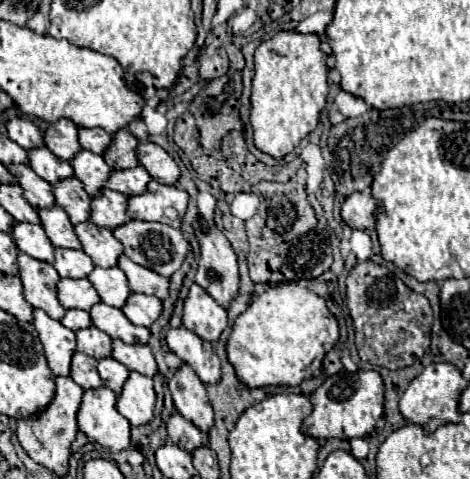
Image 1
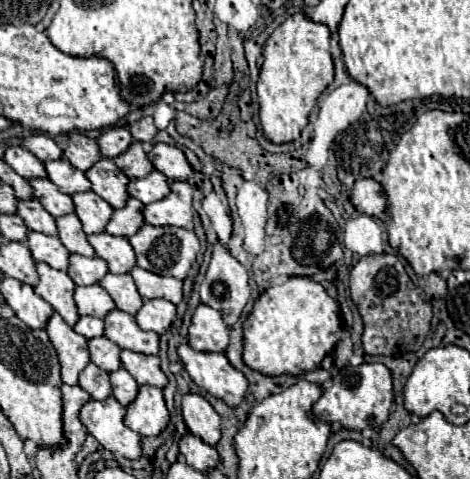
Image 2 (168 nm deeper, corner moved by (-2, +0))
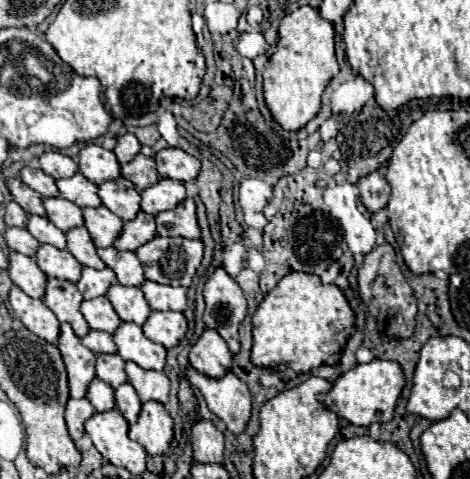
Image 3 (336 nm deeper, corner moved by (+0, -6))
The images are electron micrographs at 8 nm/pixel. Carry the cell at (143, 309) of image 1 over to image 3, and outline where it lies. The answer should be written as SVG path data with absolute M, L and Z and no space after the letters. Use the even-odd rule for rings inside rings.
M152 311L152 315L148 317L148 321L144 323L144 335L154 341L154 343L160 343L164 347L174 347L178 345L186 331L188 331L188 325L186 325L186 317L182 313L176 313L176 311Z

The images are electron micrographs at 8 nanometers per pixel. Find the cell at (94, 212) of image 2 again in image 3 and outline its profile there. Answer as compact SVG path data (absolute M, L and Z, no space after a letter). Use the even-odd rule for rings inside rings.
M84 207L82 211L86 229L92 235L96 247L112 247L124 227L124 221L106 207L96 207L96 209Z

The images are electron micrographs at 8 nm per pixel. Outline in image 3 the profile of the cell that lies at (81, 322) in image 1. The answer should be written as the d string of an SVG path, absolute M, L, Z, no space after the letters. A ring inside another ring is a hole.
M90 331L84 339L82 339L82 345L86 345L90 351L94 351L96 355L100 353L118 353L116 351L116 343L112 341L112 337L104 331Z

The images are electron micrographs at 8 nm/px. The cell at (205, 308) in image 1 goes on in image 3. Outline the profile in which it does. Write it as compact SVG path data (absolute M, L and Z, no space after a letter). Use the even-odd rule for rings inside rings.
M206 329L198 343L190 349L190 365L206 377L220 379L232 367L232 353L216 331Z

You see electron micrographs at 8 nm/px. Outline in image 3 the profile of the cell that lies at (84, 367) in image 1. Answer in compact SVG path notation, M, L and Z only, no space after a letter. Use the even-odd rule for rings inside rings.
M98 377L90 383L90 389L88 389L88 395L90 403L96 407L96 411L104 413L104 411L110 411L116 407L116 401L114 401L114 389L108 387L104 381L100 381Z

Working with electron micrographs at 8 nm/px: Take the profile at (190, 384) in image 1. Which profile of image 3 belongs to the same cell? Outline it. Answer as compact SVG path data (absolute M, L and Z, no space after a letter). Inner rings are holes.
M210 421L192 425L192 447L196 463L224 463L224 435Z

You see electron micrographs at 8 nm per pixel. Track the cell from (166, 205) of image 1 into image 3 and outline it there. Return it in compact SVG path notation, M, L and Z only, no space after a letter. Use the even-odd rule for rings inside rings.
M188 197L176 209L164 211L156 215L156 231L162 237L186 237L186 239L200 239L202 229L196 217L196 203Z

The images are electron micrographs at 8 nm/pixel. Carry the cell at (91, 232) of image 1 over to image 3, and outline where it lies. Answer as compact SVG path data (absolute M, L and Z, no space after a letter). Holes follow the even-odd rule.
M108 247L108 249L98 249L98 255L116 273L120 285L140 287L146 281L140 261L136 259L136 253L118 251L114 247Z

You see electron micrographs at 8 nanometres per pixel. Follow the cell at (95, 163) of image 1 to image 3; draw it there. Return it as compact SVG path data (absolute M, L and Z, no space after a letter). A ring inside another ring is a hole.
M120 177L116 181L106 181L98 187L98 195L102 199L102 203L116 213L118 217L122 217L124 221L132 221L138 211L140 211L140 193L136 191L136 187Z

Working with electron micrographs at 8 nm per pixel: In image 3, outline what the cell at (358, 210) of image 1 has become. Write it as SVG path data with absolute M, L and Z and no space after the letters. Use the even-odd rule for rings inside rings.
M378 171L364 175L358 181L358 189L360 189L362 203L370 213L376 213L382 207L386 207L386 203L390 199L390 185Z

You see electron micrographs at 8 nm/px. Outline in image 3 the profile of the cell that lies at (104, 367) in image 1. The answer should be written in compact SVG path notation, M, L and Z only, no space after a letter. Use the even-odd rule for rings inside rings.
M124 383L116 389L116 407L120 409L120 413L124 415L124 419L132 425L136 423L138 419L138 413L140 413L140 407L142 407L142 401L138 399L134 387L130 383Z

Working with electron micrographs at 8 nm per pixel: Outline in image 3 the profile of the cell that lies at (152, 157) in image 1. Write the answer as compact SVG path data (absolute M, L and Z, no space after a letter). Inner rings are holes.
M162 149L156 153L156 165L160 177L170 177L178 181L194 181L200 173L200 161L182 149Z

